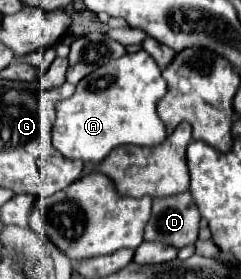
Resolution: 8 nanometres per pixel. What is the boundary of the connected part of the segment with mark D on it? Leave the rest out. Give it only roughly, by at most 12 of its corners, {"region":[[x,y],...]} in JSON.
{"region":[[190,191],[154,199],[144,239],[196,243],[200,211]]}

